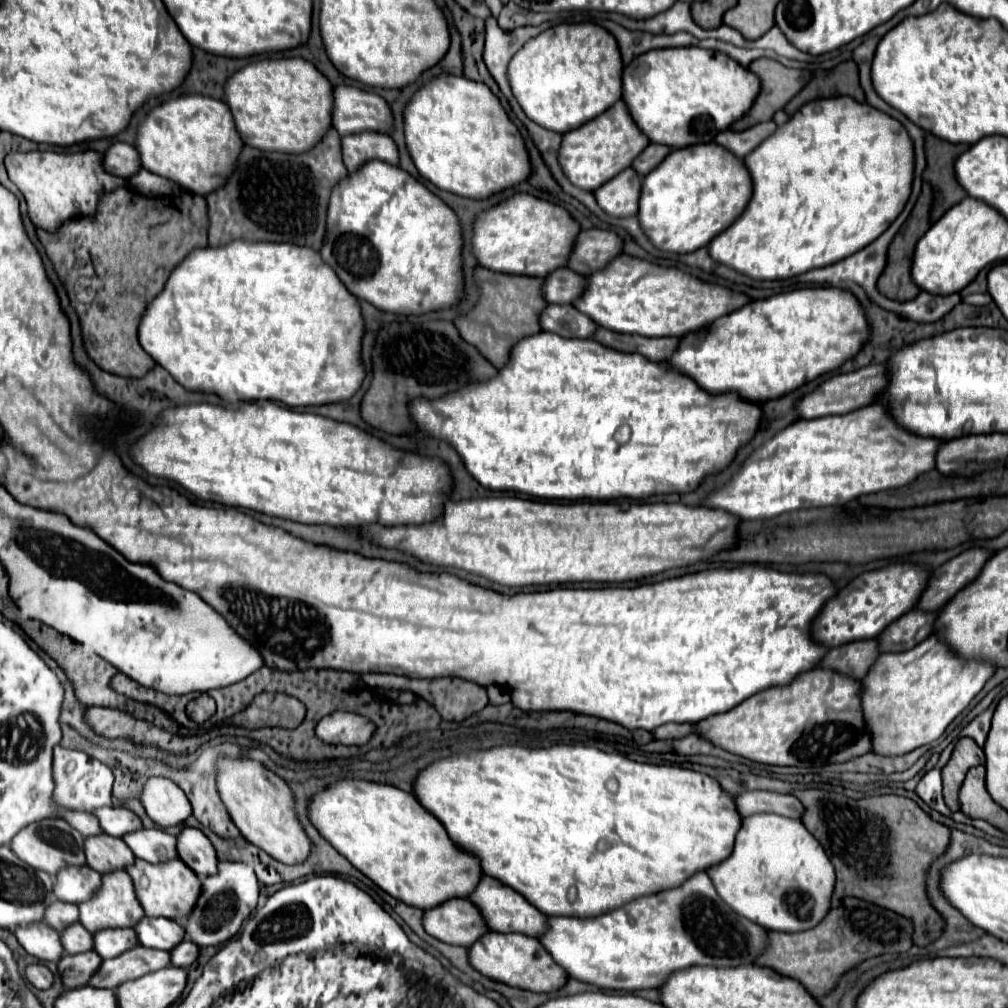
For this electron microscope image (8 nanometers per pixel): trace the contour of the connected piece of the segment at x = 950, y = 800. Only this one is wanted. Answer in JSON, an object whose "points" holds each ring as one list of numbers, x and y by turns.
{"points":[[963,737,957,741,949,763,941,769,943,773,943,797,951,811,959,811,959,789,961,783,971,767,985,765,985,753,983,749,969,737]]}

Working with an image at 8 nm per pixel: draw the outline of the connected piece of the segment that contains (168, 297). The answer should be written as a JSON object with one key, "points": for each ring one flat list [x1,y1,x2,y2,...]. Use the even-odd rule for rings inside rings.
{"points":[[235,239,221,247,205,247,193,249,169,275,163,291,145,307,139,323,139,343,141,347,159,363,163,369,171,373,171,377,191,391,205,391,223,397,225,401,281,401,289,407,305,407,305,405,323,405,333,401,349,399,361,387,365,371,359,361,363,337,363,319,359,301,347,291,347,287,337,279,335,271,323,263,319,253,311,247,297,247,293,243,269,243,269,241,243,241]]}

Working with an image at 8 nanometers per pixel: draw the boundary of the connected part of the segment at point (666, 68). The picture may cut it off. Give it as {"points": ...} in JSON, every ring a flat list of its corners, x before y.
{"points":[[701,47,653,49,645,55,639,55,623,69,623,101,629,115,651,143,661,143,671,149,711,143,719,131,727,129,733,121,741,119,749,111,759,87,761,83,757,75,753,75,727,55]]}

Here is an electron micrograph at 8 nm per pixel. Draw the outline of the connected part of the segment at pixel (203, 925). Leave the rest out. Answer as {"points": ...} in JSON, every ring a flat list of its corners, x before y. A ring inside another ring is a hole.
{"points":[[221,861,217,865,217,873,205,877,201,883,201,895,185,921,185,937,197,943,199,947,219,945,231,939,239,931,247,915,255,909,259,897,259,883,253,869,237,861]]}

